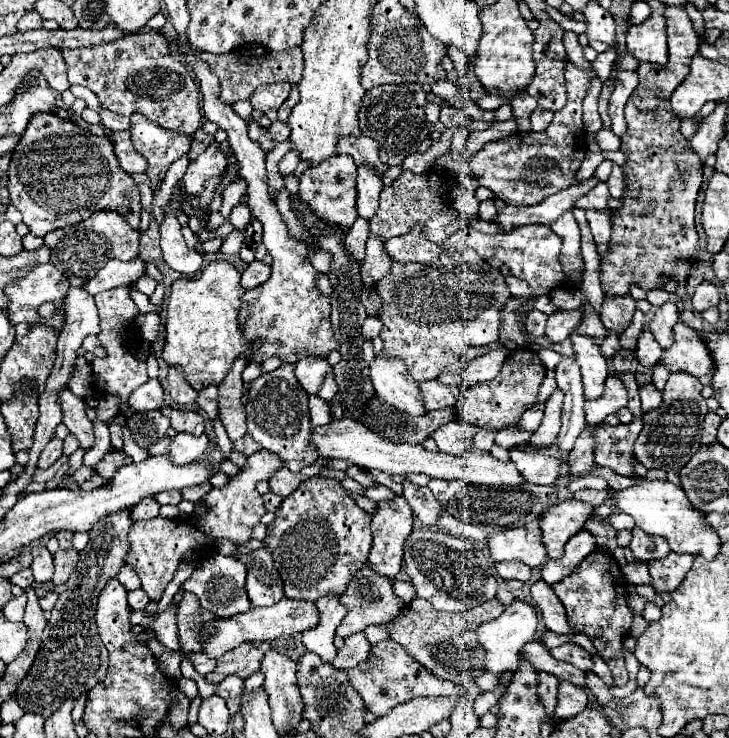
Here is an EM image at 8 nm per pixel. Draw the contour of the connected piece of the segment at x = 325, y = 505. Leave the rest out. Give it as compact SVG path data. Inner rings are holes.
M323 476L303 480L293 494L283 498L281 506L275 512L275 520L267 526L267 536L263 540L283 578L285 596L307 602L317 602L319 598L323 598L323 594L341 596L343 590L347 590L347 582L351 582L355 572L359 572L367 562L373 542L369 526L371 516L357 506L351 492L341 486L341 480Z

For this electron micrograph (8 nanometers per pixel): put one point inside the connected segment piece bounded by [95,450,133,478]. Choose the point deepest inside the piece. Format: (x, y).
(114, 459)

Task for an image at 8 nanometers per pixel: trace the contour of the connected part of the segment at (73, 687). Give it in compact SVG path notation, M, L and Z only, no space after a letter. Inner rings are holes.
M129 510L115 512L107 518L101 518L91 530L91 538L87 546L79 552L79 566L75 574L67 580L67 590L59 594L59 600L51 612L51 618L41 632L39 654L27 676L19 682L13 700L25 710L43 716L45 720L55 714L55 710L67 698L79 698L89 692L107 672L109 656L103 646L97 626L95 626L95 608L99 590L103 590L107 578L115 578L127 556L127 532L133 522L129 518Z

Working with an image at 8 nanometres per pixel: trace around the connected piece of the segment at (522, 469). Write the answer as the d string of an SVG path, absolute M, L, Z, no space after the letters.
M511 450L511 460L517 466L519 474L533 484L539 486L551 486L557 478L557 468L561 466L559 458L545 456L543 452L531 452L531 450Z

